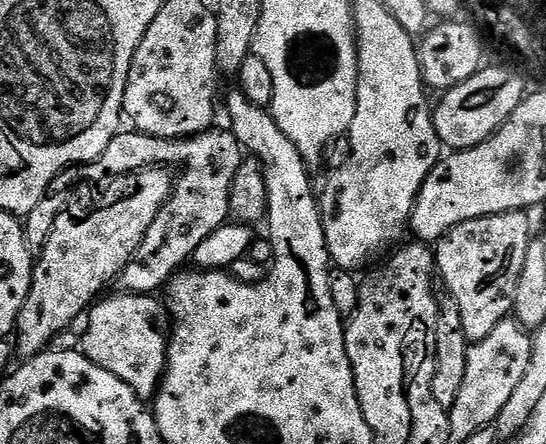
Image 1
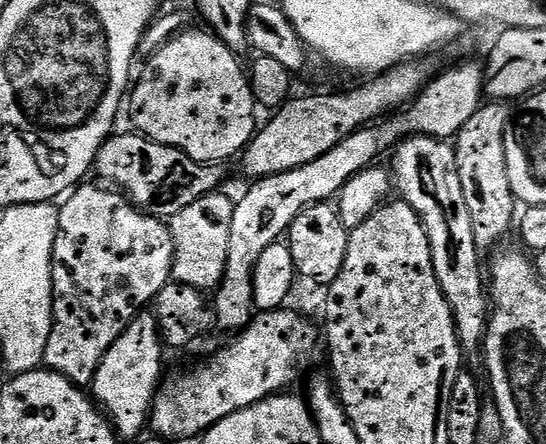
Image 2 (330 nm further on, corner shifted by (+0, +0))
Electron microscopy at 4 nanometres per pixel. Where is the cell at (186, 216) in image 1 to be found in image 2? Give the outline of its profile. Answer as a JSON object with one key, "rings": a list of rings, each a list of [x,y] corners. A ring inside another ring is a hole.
{"rings":[[[81,183],[63,201],[65,204],[61,203],[59,205],[58,234],[54,238],[54,250],[52,251],[52,333],[46,342],[46,354],[44,355],[43,362],[43,367],[47,371],[62,374],[70,382],[81,386],[91,385],[92,379],[96,377],[98,366],[106,354],[106,350],[110,350],[110,346],[114,346],[114,342],[118,342],[118,338],[122,338],[122,334],[130,326],[133,318],[139,312],[145,311],[155,301],[156,296],[162,290],[162,286],[170,283],[172,280],[172,263],[174,262],[172,229],[161,217],[149,216],[141,208],[136,208],[132,205],[131,200],[119,190],[113,190],[108,186],[101,186],[99,183],[96,183],[97,185],[88,183]]]}

